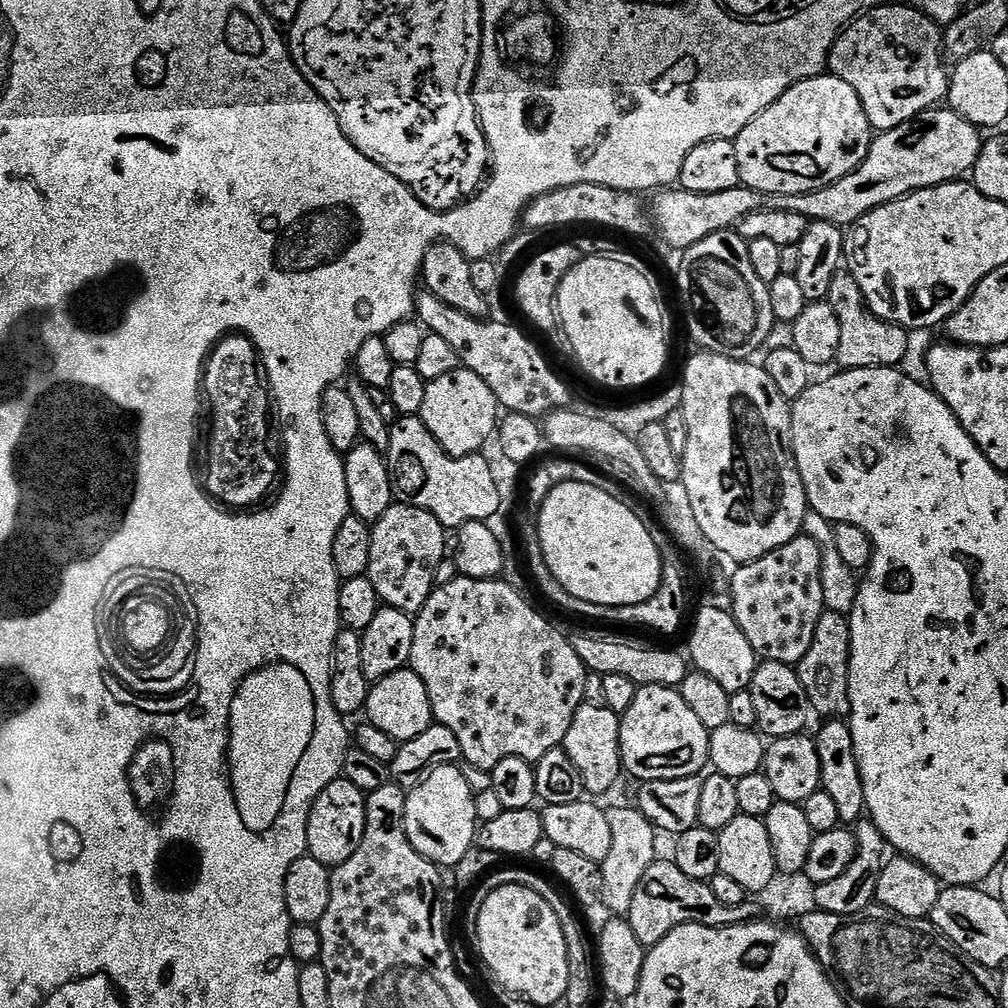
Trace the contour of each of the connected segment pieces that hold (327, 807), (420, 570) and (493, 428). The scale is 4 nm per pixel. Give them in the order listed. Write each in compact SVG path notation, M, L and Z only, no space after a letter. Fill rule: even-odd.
M344 779L331 780L325 786L322 794L318 794L318 798L312 804L308 819L307 855L329 866L346 862L346 858L350 858L350 854L358 850L366 830L365 789L360 789L352 780Z
M393 502L371 525L370 562L367 577L387 607L415 614L426 606L432 589L437 587L435 572L446 557L443 524L418 506Z
M460 366L456 371L443 374L437 380L427 381L425 401L419 413L420 421L432 431L432 439L439 442L447 456L474 456L487 440L491 441L498 431L502 409L496 403L496 396L490 390L487 380L478 378L469 368Z

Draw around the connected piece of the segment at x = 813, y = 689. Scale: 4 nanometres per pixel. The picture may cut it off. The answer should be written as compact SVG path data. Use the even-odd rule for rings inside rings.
M825 610L818 618L814 642L806 650L806 658L795 665L802 690L806 690L808 707L820 718L844 718L850 710L850 626L848 617Z

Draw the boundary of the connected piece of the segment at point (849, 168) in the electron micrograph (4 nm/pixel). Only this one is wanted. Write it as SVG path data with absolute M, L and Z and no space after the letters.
M825 74L798 82L778 102L762 110L760 118L750 122L746 130L737 134L734 141L737 150L740 184L766 196L806 194L822 190L842 178L846 178L866 158L874 139L874 130L862 110L862 102L853 88L842 78Z

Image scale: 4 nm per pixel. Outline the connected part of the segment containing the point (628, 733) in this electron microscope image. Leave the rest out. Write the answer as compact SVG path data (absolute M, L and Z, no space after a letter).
M646 684L636 689L636 697L630 706L630 710L626 710L620 716L620 762L625 773L628 772L636 779L636 782L643 782L645 780L673 780L674 778L686 778L687 776L694 776L705 771L706 765L709 763L708 759L708 734L710 729L702 726L702 722L690 710L690 706L686 706L686 698L682 698L682 694L675 688L667 688L666 686L654 686L653 684Z

